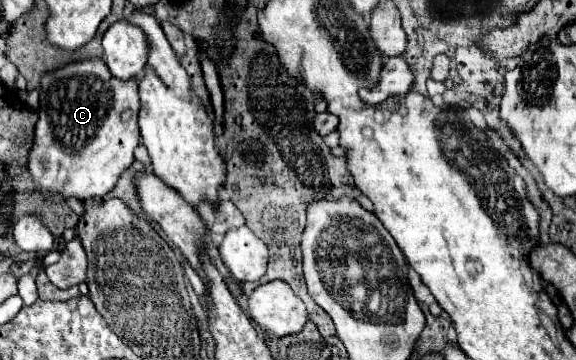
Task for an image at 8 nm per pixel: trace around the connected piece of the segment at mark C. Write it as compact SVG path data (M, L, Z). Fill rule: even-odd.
M101 59L71 63L55 73L45 75L41 79L41 111L39 121L35 125L35 139L27 165L29 175L37 187L35 191L45 201L55 195L77 201L107 195L115 187L119 175L127 167L131 167L133 151L141 143L137 113L139 113L137 81L115 79Z

